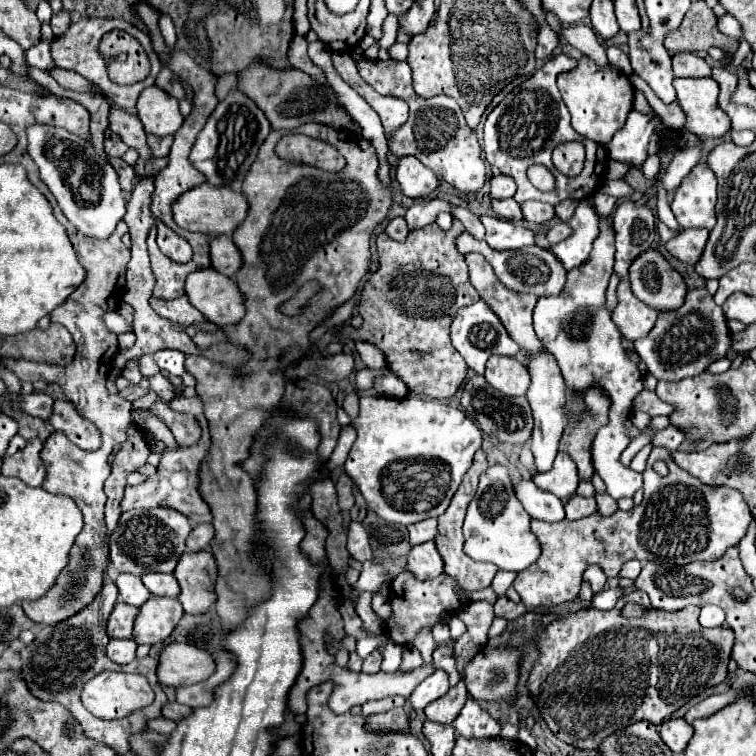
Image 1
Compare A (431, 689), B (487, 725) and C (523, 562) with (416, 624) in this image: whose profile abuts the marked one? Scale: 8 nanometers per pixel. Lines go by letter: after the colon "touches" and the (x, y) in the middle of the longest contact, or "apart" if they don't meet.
A: apart
B: apart
C: apart

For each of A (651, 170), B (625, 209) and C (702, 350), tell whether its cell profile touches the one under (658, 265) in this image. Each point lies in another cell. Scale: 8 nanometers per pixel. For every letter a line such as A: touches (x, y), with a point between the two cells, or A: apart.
A: apart
B: touches (634, 259)
C: touches (677, 307)

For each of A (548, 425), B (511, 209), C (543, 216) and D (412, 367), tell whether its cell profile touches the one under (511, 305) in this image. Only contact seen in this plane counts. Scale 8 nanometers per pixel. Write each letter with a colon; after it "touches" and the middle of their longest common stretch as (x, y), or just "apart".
A: touches (536, 352)
B: apart
C: apart
D: touches (469, 277)

